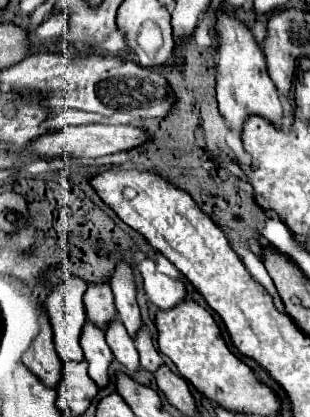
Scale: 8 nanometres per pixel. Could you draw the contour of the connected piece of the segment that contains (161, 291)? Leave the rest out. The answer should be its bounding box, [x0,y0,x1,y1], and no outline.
[138,258,186,310]

